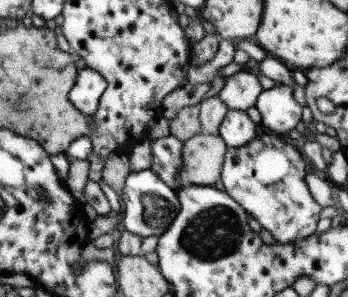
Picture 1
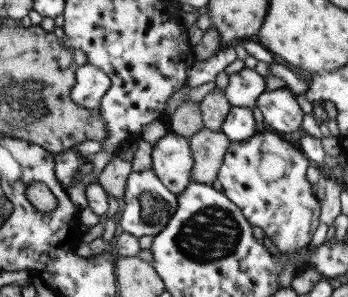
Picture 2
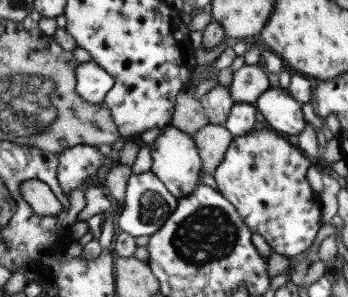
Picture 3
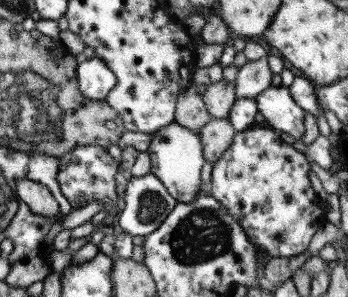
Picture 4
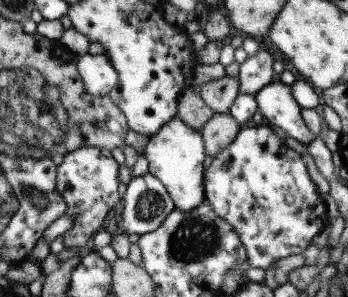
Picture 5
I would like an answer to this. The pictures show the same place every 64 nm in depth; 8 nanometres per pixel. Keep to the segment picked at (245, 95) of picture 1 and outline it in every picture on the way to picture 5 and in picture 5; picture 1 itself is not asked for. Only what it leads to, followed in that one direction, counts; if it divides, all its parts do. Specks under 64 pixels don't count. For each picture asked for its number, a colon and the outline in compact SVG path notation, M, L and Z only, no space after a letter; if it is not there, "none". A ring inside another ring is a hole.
2: M243 68L239 74L229 76L229 86L227 86L227 96L235 106L243 108L253 108L259 104L259 98L267 90L267 80L255 70L255 68Z
3: M245 64L241 70L235 72L235 78L229 90L237 100L237 104L257 104L257 100L267 90L271 90L271 80L267 76L267 70L263 70L263 66Z
4: M261 58L255 62L247 62L239 74L237 74L237 82L235 82L235 92L239 96L239 100L243 98L253 98L257 100L259 94L263 94L265 90L271 88L273 82L273 72L269 66L269 58Z
5: M261 50L259 54L247 58L245 64L241 64L241 74L239 74L241 90L239 92L257 96L275 78L273 64L275 64L275 58L267 50Z

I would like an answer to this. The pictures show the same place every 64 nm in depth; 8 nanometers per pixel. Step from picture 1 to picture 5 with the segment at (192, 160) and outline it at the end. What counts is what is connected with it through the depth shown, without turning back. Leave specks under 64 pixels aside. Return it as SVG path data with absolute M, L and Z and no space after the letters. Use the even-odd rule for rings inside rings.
M231 112L215 114L211 122L207 122L207 126L201 130L205 148L207 148L207 156L215 160L219 152L223 152L227 146L231 146L239 138L241 130L243 130L243 124Z

